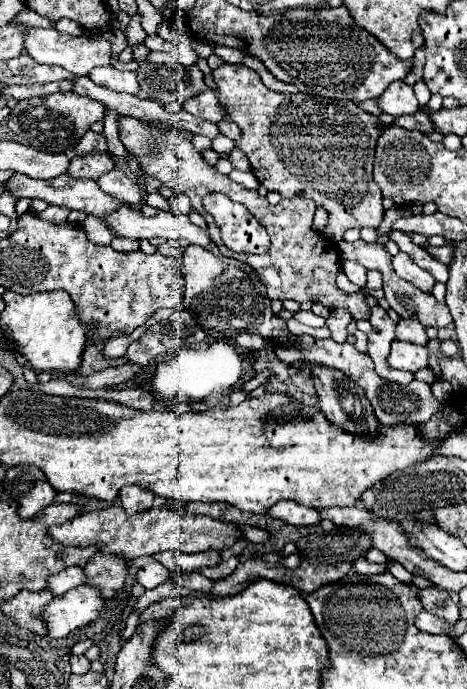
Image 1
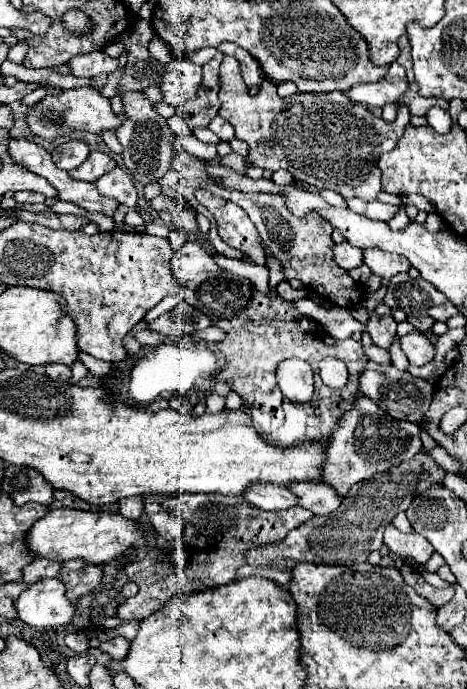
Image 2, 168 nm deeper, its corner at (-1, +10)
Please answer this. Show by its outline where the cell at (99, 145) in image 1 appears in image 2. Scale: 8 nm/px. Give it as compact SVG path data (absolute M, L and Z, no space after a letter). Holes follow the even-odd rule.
M69 140L53 150L53 162L63 170L77 168L87 156L89 156L89 142L85 140Z

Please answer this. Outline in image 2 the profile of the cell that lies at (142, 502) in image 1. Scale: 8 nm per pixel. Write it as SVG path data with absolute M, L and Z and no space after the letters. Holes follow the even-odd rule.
M131 496L131 498L123 498L119 502L119 512L125 516L125 518L131 518L131 520L137 520L143 512L143 498L141 496Z

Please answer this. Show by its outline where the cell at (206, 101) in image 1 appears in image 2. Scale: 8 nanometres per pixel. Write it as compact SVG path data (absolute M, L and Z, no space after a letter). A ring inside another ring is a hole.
M173 58L167 64L167 72L161 76L161 92L167 104L179 108L183 102L195 98L201 82L201 66L189 60Z

